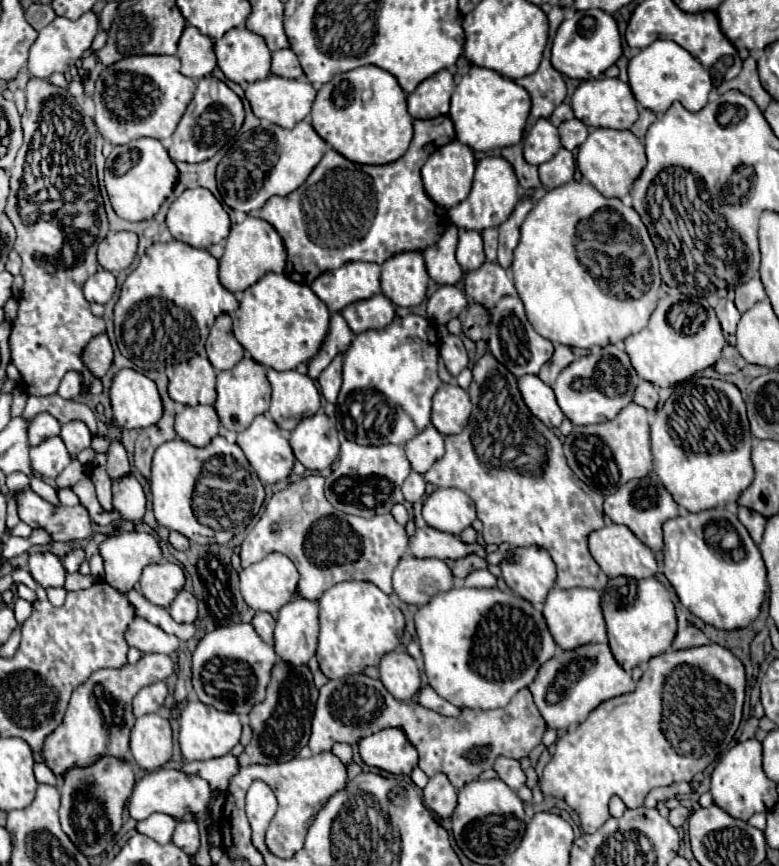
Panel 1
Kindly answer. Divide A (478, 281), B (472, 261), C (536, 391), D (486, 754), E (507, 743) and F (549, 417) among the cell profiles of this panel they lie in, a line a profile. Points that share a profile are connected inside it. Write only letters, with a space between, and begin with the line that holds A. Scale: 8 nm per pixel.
A
B
C F
D E

